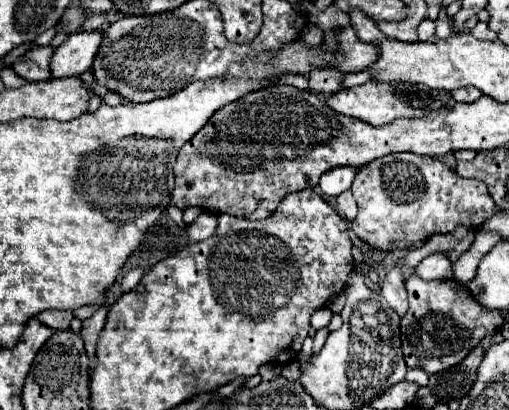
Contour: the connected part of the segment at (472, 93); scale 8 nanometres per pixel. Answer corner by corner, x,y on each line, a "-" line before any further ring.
461,87
461,89
455,89
451,91
451,97
459,103
473,103
481,97
483,93
477,89
477,87

